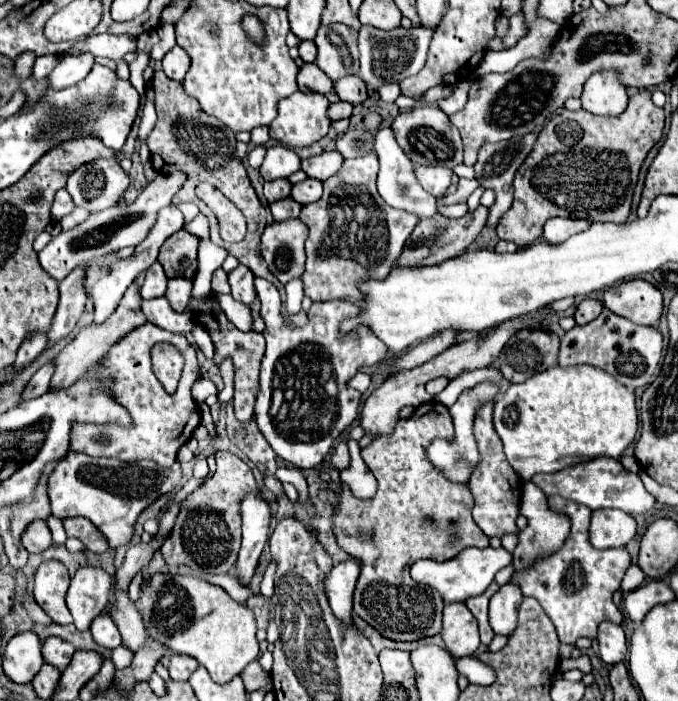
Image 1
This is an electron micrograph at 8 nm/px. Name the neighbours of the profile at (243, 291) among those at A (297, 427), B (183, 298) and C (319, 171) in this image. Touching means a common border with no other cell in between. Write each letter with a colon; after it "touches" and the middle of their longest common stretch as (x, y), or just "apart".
A: touches (254, 287)
B: apart
C: apart

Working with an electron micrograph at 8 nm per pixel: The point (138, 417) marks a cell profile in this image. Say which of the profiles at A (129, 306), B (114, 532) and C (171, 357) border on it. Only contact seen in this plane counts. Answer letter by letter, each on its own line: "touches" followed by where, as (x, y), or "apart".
A: touches (113, 345)
B: touches (146, 459)
C: touches (154, 373)

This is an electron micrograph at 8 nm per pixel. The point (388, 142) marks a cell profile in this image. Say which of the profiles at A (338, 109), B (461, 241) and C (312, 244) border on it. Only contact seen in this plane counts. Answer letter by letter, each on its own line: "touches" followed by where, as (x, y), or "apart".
A: apart
B: touches (428, 217)
C: touches (382, 197)

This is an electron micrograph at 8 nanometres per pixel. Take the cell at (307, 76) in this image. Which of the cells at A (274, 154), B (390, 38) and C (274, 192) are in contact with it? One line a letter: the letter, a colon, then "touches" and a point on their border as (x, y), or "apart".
A: apart
B: apart
C: apart

